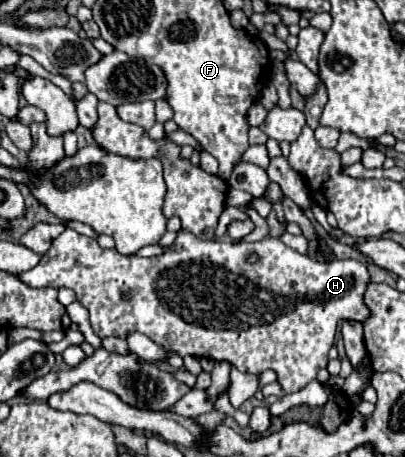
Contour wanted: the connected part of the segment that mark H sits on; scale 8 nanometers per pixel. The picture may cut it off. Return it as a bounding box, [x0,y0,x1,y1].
[17,228,371,392]

